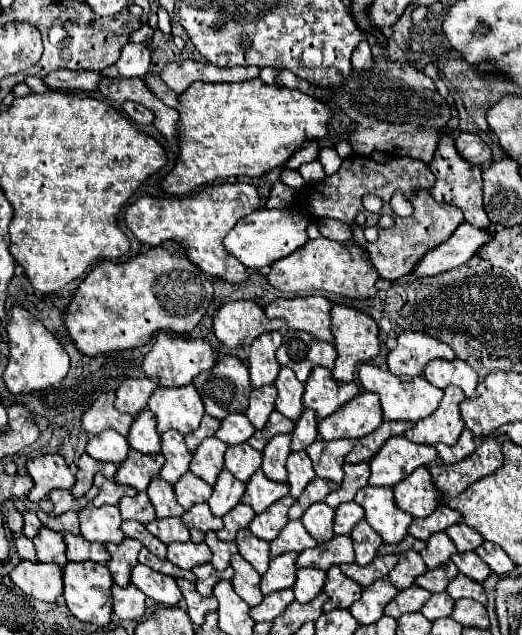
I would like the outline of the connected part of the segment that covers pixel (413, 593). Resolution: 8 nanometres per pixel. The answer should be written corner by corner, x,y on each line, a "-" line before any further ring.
411,584
407,590
401,590
397,594
397,598
385,606
385,614
391,618
399,618
401,614
417,612
429,598
431,598
431,594
427,590
419,588
417,584

